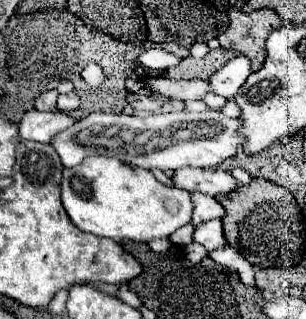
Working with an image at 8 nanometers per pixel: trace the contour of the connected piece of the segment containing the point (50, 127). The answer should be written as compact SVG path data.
M27 111L19 123L21 137L39 141L39 143L51 143L53 137L65 129L69 129L75 123L73 117L61 111L41 113L41 111Z

